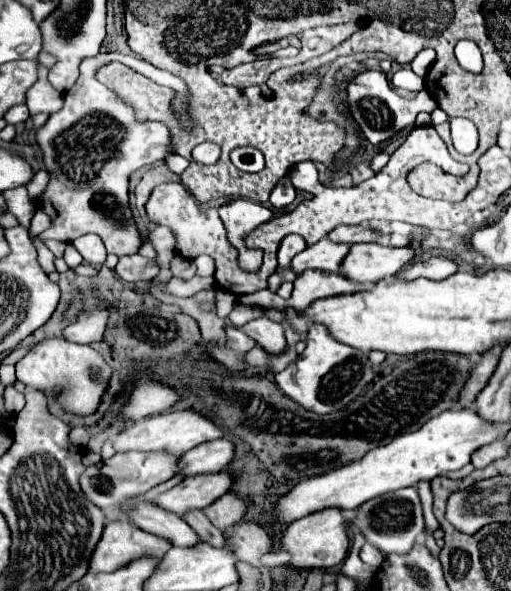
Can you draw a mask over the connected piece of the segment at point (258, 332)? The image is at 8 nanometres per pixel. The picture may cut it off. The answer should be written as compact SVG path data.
M266 316L244 324L242 330L256 342L256 346L264 348L268 354L282 354L284 348L286 348L286 338L284 338L282 324L272 322Z

